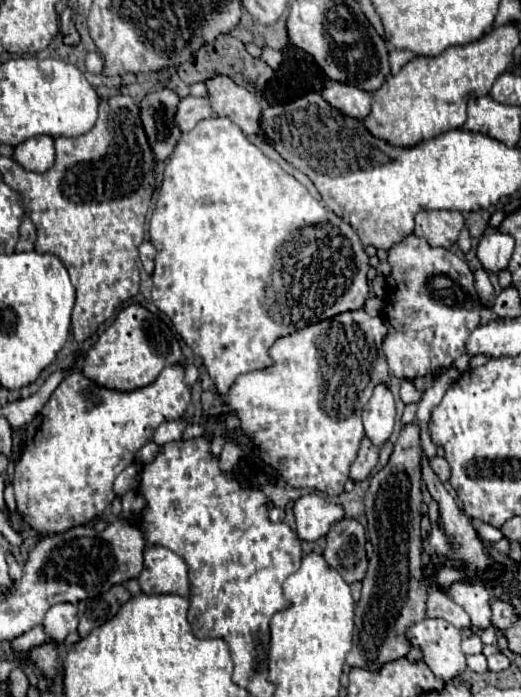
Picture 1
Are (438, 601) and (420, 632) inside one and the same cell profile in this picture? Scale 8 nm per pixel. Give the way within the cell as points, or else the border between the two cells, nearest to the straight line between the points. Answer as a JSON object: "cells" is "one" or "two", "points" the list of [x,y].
{"cells":"two","points":[[426,618],[444,619],[445,621],[448,621],[451,625],[453,625],[453,627],[456,627],[457,629],[461,630]]}

